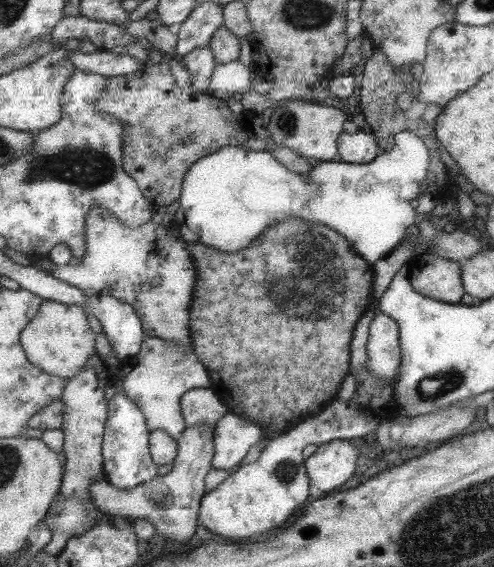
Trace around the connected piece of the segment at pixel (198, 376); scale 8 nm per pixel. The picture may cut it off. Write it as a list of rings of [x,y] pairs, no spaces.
[[[156,336],[142,340],[140,351],[118,362],[123,372],[120,390],[143,412],[148,430],[164,430],[173,439],[181,439],[187,428],[184,415],[180,411],[180,398],[188,390],[210,388],[212,381],[207,368],[190,348],[176,348]]]

